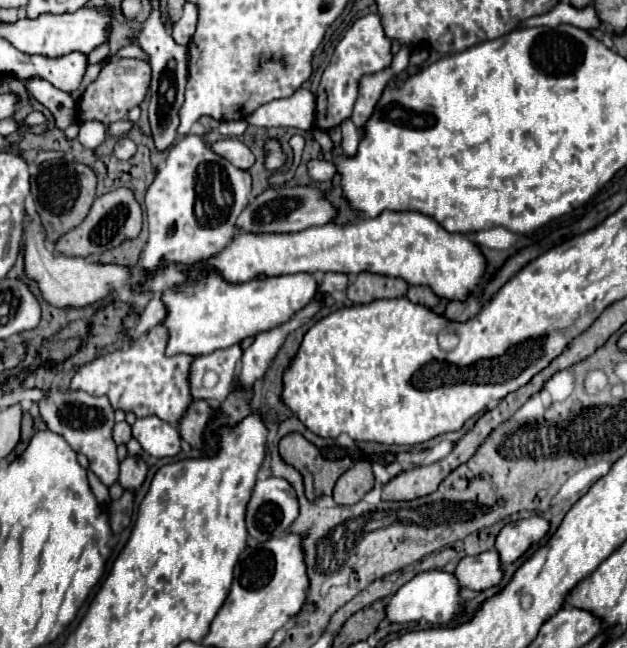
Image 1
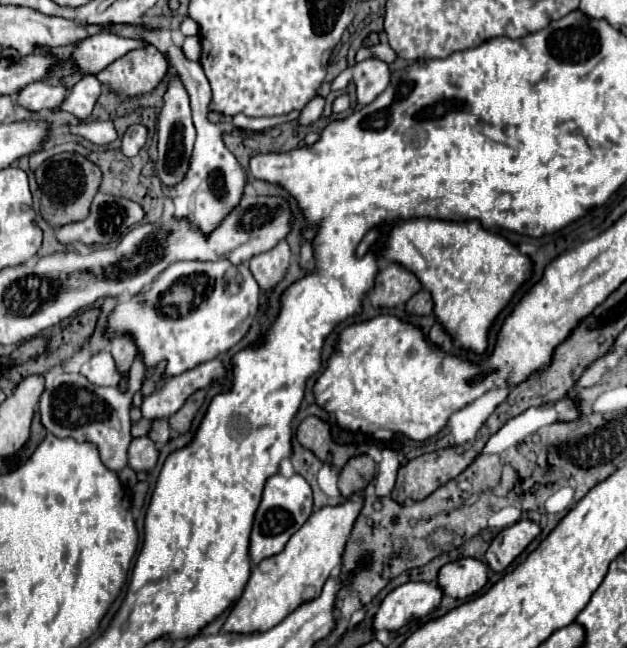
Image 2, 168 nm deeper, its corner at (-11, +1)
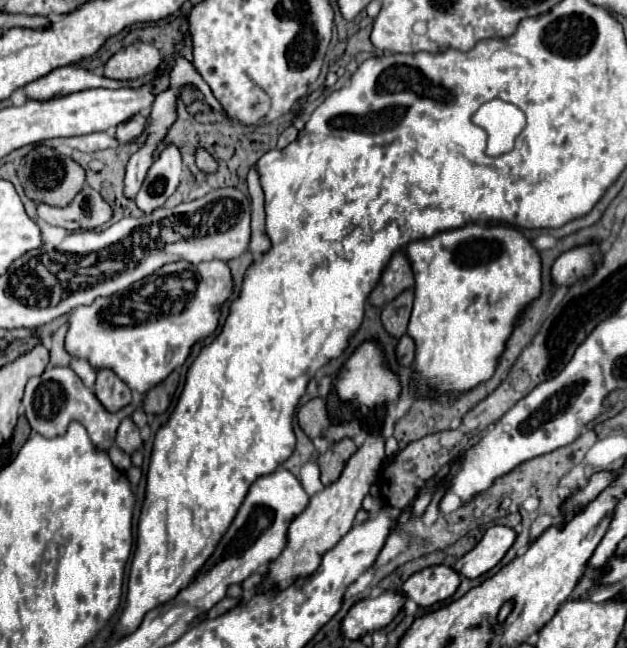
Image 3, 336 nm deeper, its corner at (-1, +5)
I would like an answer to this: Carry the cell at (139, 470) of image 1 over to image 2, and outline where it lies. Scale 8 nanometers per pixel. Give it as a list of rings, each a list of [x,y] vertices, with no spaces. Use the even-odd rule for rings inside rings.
[[[149,437],[133,439],[129,445],[129,467],[139,473],[149,473],[157,463],[157,447]]]

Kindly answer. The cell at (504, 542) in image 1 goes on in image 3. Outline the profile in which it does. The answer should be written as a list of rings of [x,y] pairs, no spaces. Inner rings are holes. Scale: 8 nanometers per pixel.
[[[495,525],[491,529],[485,531],[483,539],[461,559],[455,561],[453,569],[467,579],[477,579],[483,573],[487,573],[489,569],[493,569],[503,555],[507,553],[507,549],[513,545],[515,541],[515,531],[503,525]]]

